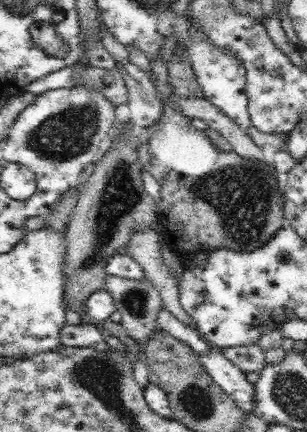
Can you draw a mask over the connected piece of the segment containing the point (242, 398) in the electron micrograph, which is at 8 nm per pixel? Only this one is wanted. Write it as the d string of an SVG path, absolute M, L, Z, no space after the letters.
M212 348L208 354L198 357L213 381L230 395L243 412L252 413L255 405L255 388L246 379L246 373L222 352Z

